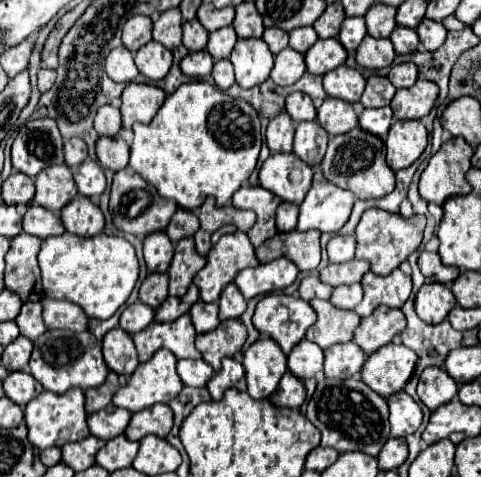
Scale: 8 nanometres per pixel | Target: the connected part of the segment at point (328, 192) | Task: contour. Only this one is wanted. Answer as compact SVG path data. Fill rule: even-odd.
M315 169L313 185L299 207L299 231L317 229L321 233L337 233L349 219L355 195L329 183L321 169Z

